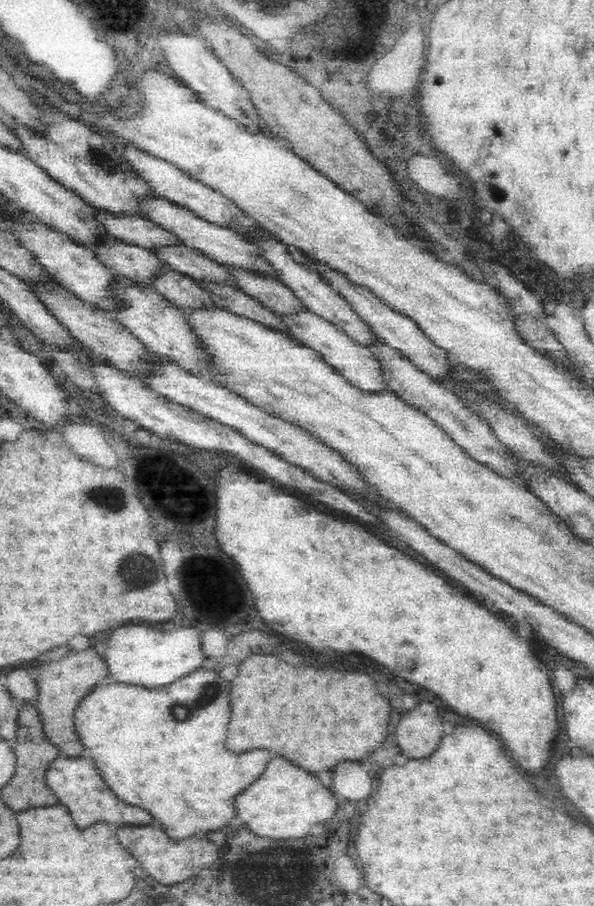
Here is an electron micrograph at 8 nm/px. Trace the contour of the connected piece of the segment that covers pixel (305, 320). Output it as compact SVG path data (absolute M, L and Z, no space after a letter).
M306 313L303 317L296 317L295 319L287 319L287 318L284 318L286 319L286 321L289 323L290 325L290 328L291 328L291 331L296 335L296 336L299 336L299 338L301 338L303 340L303 342L305 342L305 344L307 344L308 347L312 347L312 348L315 348L316 350L318 350L318 352L321 352L322 353L322 356L324 357L324 360L328 363L328 364L331 364L342 376L346 377L349 381L350 381L350 384L352 384L352 386L357 386L358 388L366 391L366 392L369 392L369 393L390 393L390 395L394 395L394 397L396 397L396 399L402 399L402 401L404 401L404 403L408 403L408 405L412 405L412 404L409 404L409 401L406 401L406 400L403 400L403 398L401 398L401 396L399 396L399 394L397 393L397 390L387 381L387 376L384 374L384 367L383 367L383 364L379 361L379 359L375 356L375 353L372 349L368 349L368 348L364 348L363 346L360 346L358 343L356 343L356 341L352 340L348 335L346 335L346 333L342 332L338 327L334 326L334 324L324 320L324 318L318 316L317 314L314 314L314 313Z

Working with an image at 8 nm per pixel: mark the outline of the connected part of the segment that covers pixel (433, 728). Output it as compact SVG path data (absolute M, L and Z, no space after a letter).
M430 702L418 704L414 710L406 712L394 730L396 746L406 758L426 758L438 746L442 732L442 720L437 708Z

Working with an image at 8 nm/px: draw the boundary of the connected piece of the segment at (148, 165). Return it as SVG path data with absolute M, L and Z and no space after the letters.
M127 143L125 147L122 148L127 151L129 159L134 163L134 166L151 181L152 186L167 198L169 202L174 203L180 208L186 208L186 210L192 212L192 214L202 218L206 222L222 226L222 228L228 228L230 230L236 231L242 238L258 244L260 241L267 239L270 243L281 243L284 245L284 249L288 251L288 255L299 264L299 266L304 267L304 269L309 269L314 271L322 281L328 283L328 285L333 286L331 281L331 276L323 268L319 268L318 264L314 262L306 253L297 246L293 244L288 244L283 242L277 234L267 228L257 220L254 220L251 216L248 216L231 198L224 196L221 192L210 188L202 182L194 180L192 177L188 176L179 166L168 162L154 155L150 155L145 151L142 151L135 145Z

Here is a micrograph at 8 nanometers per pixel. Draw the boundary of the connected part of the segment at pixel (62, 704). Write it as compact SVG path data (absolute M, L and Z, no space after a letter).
M88 648L70 656L64 656L48 666L38 666L38 672L33 676L36 694L30 703L36 707L40 721L40 731L44 739L56 749L57 755L74 758L84 757L82 745L78 743L72 729L72 708L78 704L82 696L88 694L94 686L100 683L100 678L106 674L104 663Z

